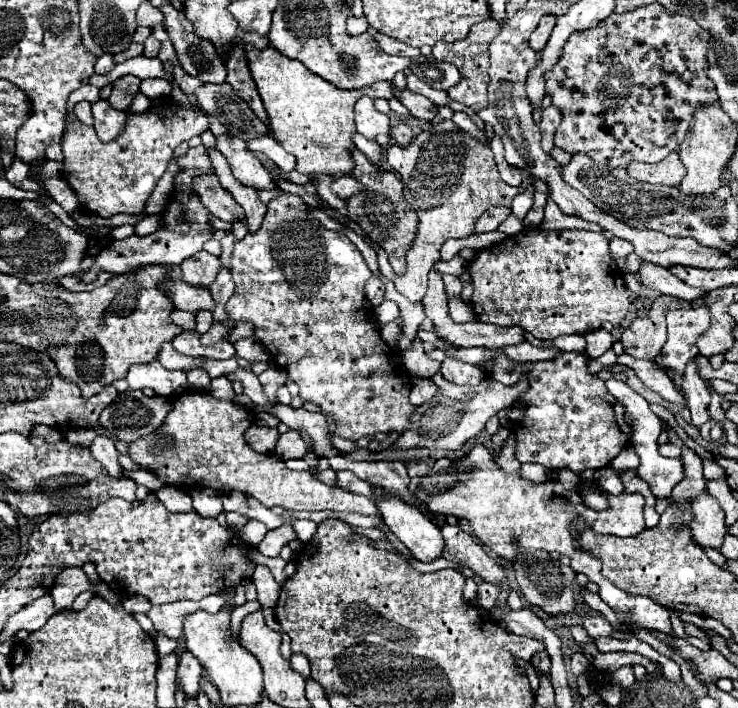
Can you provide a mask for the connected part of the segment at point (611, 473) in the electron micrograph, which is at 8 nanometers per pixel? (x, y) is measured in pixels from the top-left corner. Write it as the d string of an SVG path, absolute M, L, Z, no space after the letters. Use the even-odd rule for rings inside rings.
M604 467L604 469L596 471L594 481L596 481L596 483L604 489L604 491L608 491L608 493L612 493L612 495L622 493L622 483L620 483L620 477L618 477L618 473L616 473L612 467Z

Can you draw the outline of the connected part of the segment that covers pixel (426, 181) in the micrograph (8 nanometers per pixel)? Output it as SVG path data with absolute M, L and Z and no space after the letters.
M442 121L418 133L410 145L392 145L386 151L388 165L400 175L404 199L420 219L418 239L406 253L406 273L394 279L398 293L410 301L420 301L426 293L428 273L440 259L440 247L446 239L466 239L474 233L474 223L492 205L510 205L512 197L526 187L512 187L502 181L490 147L484 147L470 135Z

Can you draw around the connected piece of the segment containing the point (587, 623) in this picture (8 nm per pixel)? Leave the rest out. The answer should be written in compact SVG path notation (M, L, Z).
M592 613L584 619L584 629L586 633L592 637L592 639L598 639L598 637L604 637L604 635L612 635L612 625L610 621L600 615L600 613Z

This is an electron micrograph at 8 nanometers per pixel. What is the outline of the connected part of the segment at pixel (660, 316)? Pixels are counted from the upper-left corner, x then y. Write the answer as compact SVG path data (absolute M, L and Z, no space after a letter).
M660 295L652 305L646 317L636 317L630 327L622 333L620 341L624 345L624 353L636 359L654 359L662 345L666 343L666 321L668 311L690 309L692 301L682 301Z

